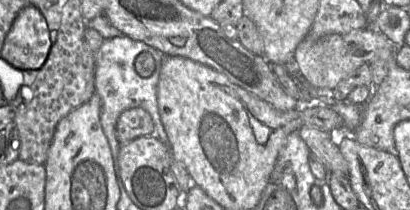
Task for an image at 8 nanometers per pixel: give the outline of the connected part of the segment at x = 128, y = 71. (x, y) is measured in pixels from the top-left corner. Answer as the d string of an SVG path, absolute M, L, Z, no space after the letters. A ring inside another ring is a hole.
M126 35L104 39L102 45L95 54L95 93L99 96L101 101L100 122L104 134L108 139L112 157L114 157L114 160L117 162L121 146L116 135L117 120L124 110L133 107L141 107L151 115L155 126L154 135L168 146L171 157L175 160L171 153L169 138L158 110L157 86L164 56L165 54L160 50L142 41L133 40ZM141 52L149 52L155 60L156 67L154 73L147 78L141 77L135 71L134 67L135 59Z

